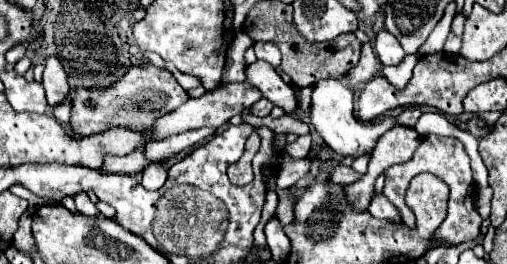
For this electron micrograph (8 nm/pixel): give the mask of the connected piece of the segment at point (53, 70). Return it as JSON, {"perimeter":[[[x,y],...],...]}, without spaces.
{"perimeter":[[[51,56],[45,60],[45,72],[43,72],[41,84],[47,92],[49,106],[57,106],[57,104],[65,102],[65,98],[69,94],[69,84],[67,84],[67,74],[57,58]]]}

